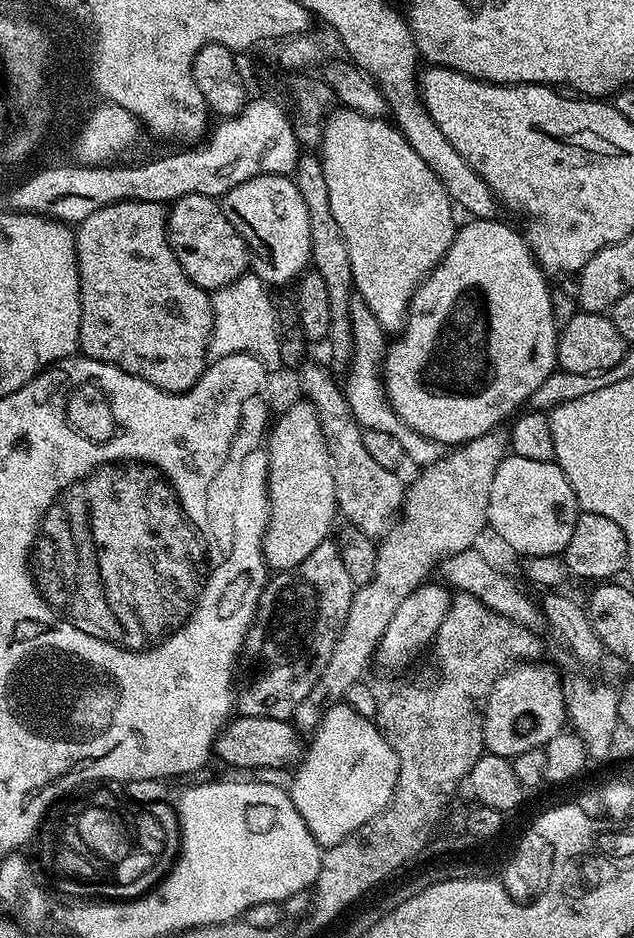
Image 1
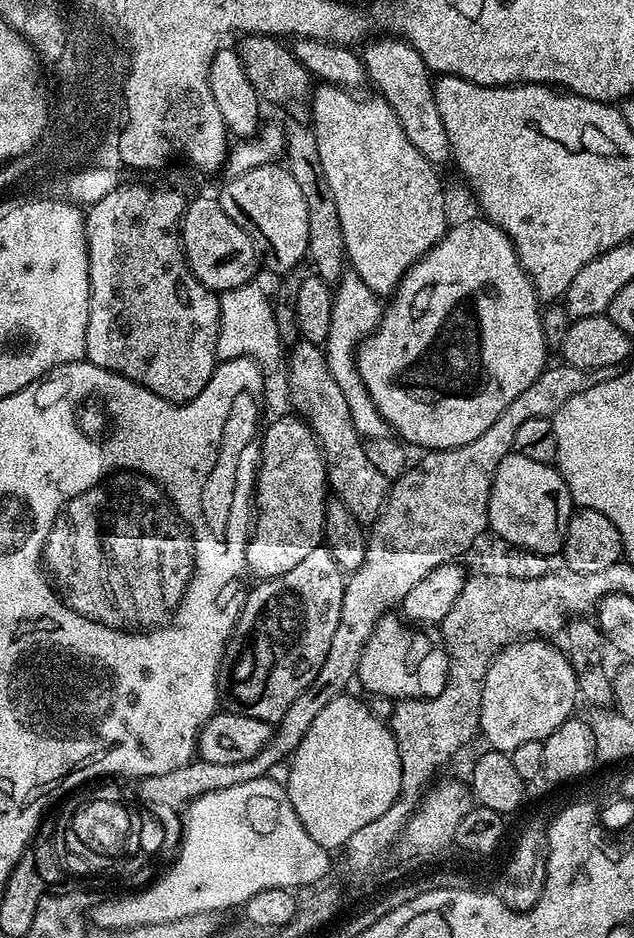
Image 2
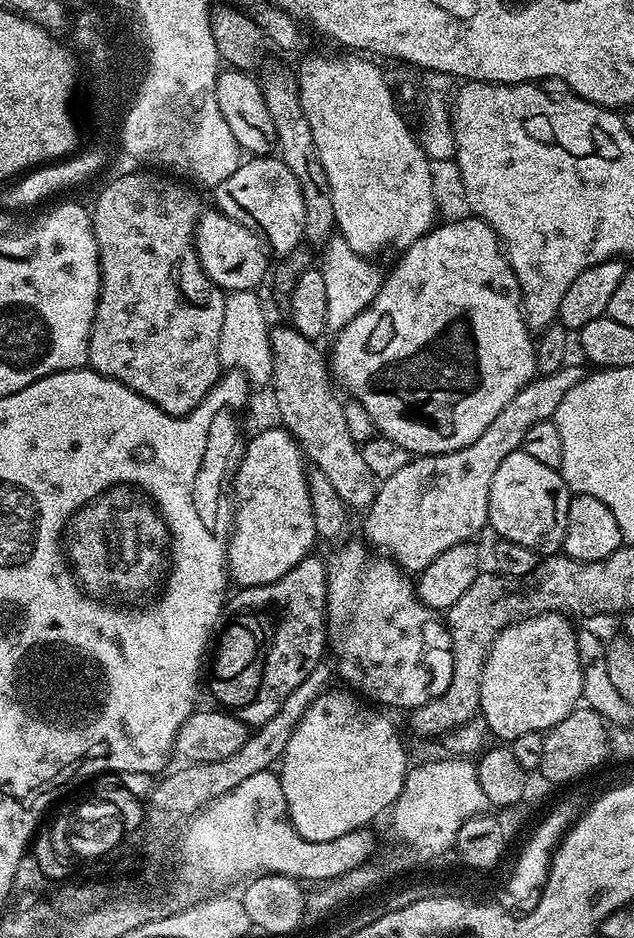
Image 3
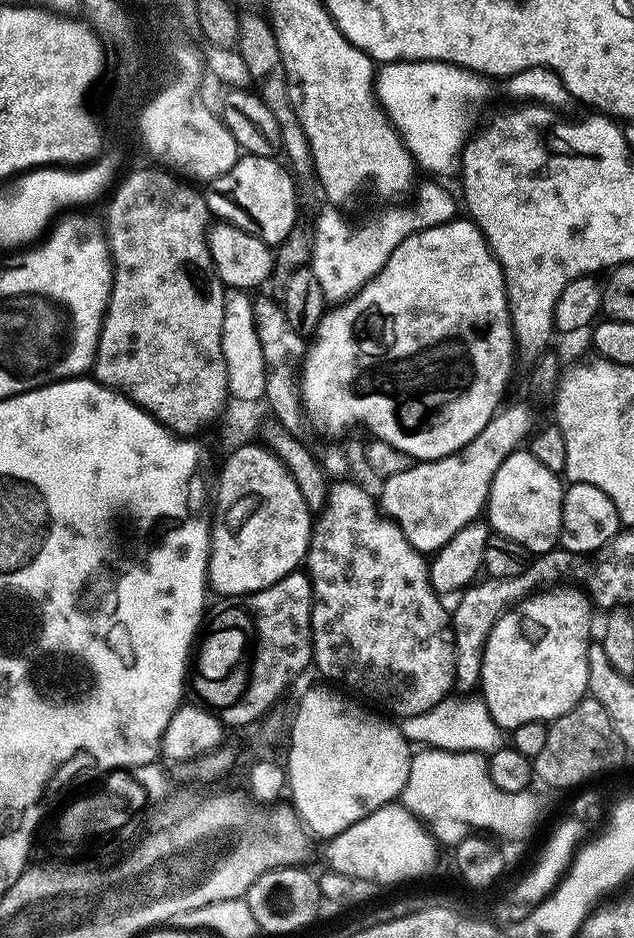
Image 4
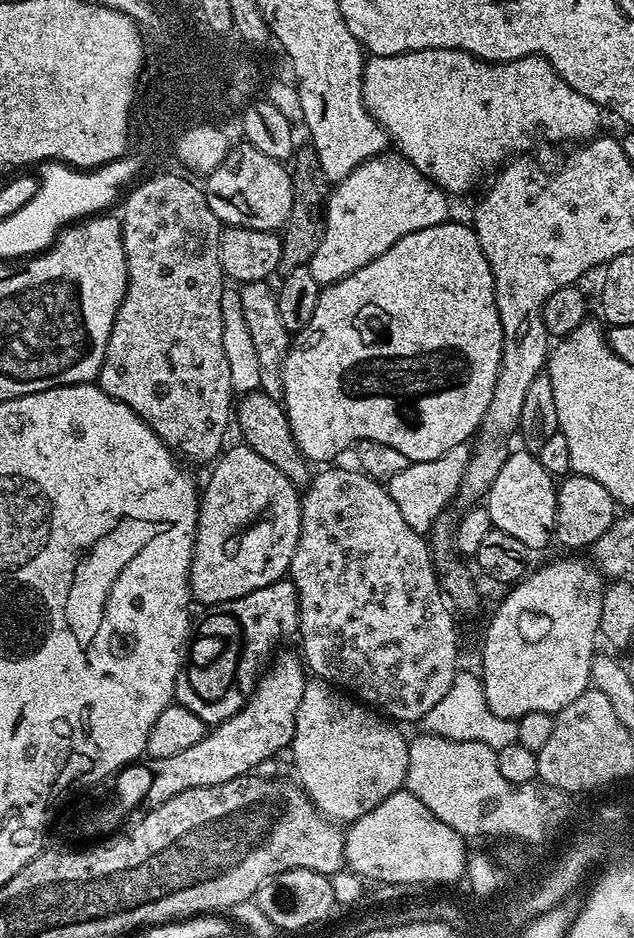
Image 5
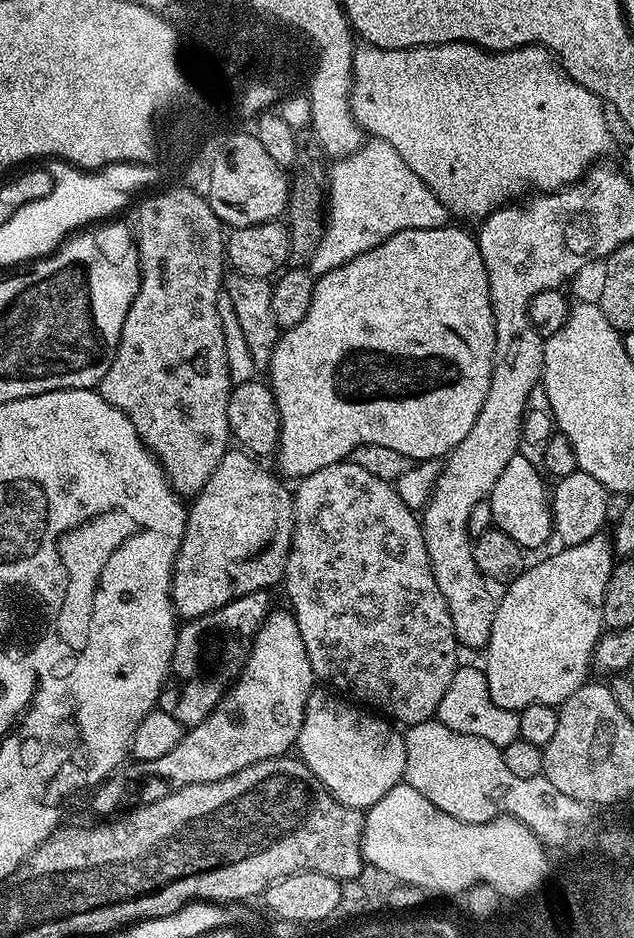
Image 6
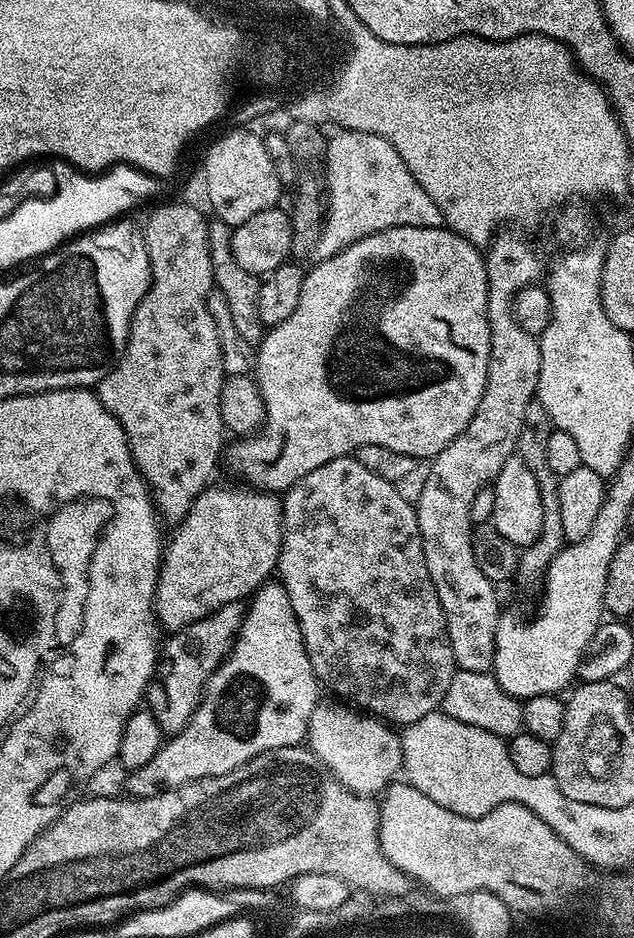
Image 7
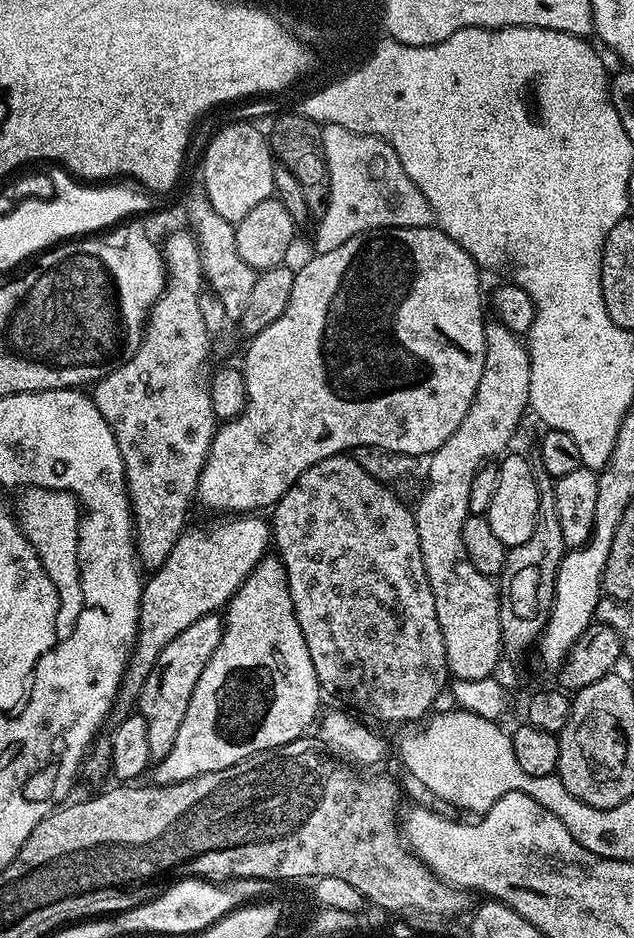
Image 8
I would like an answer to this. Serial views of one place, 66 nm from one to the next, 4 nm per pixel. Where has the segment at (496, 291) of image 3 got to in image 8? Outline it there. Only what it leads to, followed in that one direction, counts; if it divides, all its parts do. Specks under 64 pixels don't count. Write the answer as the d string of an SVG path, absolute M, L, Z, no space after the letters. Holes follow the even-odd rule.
M435 226L427 228L381 228L374 232L364 232L361 236L350 238L350 242L342 242L342 246L337 246L334 250L312 254L312 257L301 268L295 269L295 273L294 290L290 290L290 302L286 302L286 310L282 310L282 318L274 318L274 322L270 322L270 326L266 326L266 330L262 330L257 336L253 336L247 341L248 353L244 356L242 371L246 378L248 405L244 407L243 414L235 416L233 420L225 420L217 427L216 436L212 439L210 446L210 454L206 458L206 466L202 466L202 478L198 482L196 494L199 503L204 503L210 511L216 512L212 514L256 514L264 510L260 508L271 509L280 501L282 494L286 494L286 490L290 490L290 486L294 486L294 482L298 482L298 478L302 478L302 474L306 474L306 470L310 470L310 466L314 466L331 456L347 453L358 446L382 446L386 450L394 450L407 456L427 458L431 456L434 450L438 450L438 446L442 446L442 442L446 442L446 438L450 438L450 434L454 434L454 430L458 430L462 418L466 418L466 410L470 410L470 406L474 402L474 394L478 390L478 381L482 379L482 362L486 362L486 334L484 333L486 296L485 293L484 296L480 293L480 275L482 272L472 261L470 254L466 254L466 250L462 250L462 246L458 246L458 242L454 242L454 238L450 238L439 228Z

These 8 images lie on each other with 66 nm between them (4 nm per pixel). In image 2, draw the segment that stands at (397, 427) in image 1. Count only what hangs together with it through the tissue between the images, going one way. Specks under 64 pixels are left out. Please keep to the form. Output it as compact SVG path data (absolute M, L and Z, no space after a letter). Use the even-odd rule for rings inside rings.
M348 270L335 285L332 298L332 317L330 318L330 334L324 348L324 357L330 366L330 374L334 374L334 383L342 390L346 407L350 410L350 419L354 422L354 430L364 440L370 438L386 438L393 435L392 427L378 414L378 406L374 406L374 398L370 398L370 390L366 390L366 382L356 369L356 349L361 340L372 335L372 331L380 324L382 300L358 278L355 272Z

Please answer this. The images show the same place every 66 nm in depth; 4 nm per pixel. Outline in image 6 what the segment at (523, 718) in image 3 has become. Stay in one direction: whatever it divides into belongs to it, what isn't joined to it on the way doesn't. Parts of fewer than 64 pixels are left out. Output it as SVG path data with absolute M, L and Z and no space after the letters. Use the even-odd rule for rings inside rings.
M601 534L582 542L578 546L561 547L559 549L561 552L556 552L553 556L538 561L533 568L532 565L525 567L524 573L503 589L504 597L502 595L499 597L496 613L494 614L494 626L490 630L490 638L488 639L486 649L488 661L482 664L484 674L489 680L490 696L498 706L517 713L519 713L520 709L535 704L559 706L564 703L566 698L570 698L570 694L574 694L574 690L578 690L581 684L589 679L588 672L590 673L592 663L592 651L596 649L596 643L600 641L601 635L605 631L602 602L606 598L606 582L610 582L610 574L614 567L614 559L612 560L612 556L614 557L614 544L609 537L608 540L606 537L607 535Z

